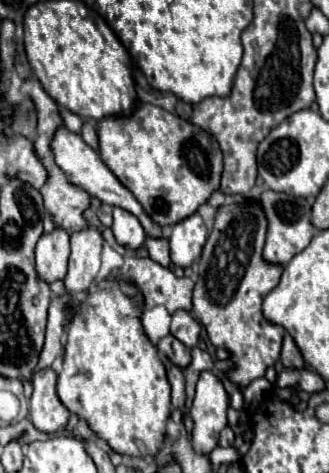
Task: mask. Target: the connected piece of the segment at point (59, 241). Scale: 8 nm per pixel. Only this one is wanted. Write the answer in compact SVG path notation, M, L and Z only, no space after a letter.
M54 228L44 234L36 244L36 272L46 282L62 280L66 276L66 264L70 256L70 240L68 232L62 228Z

